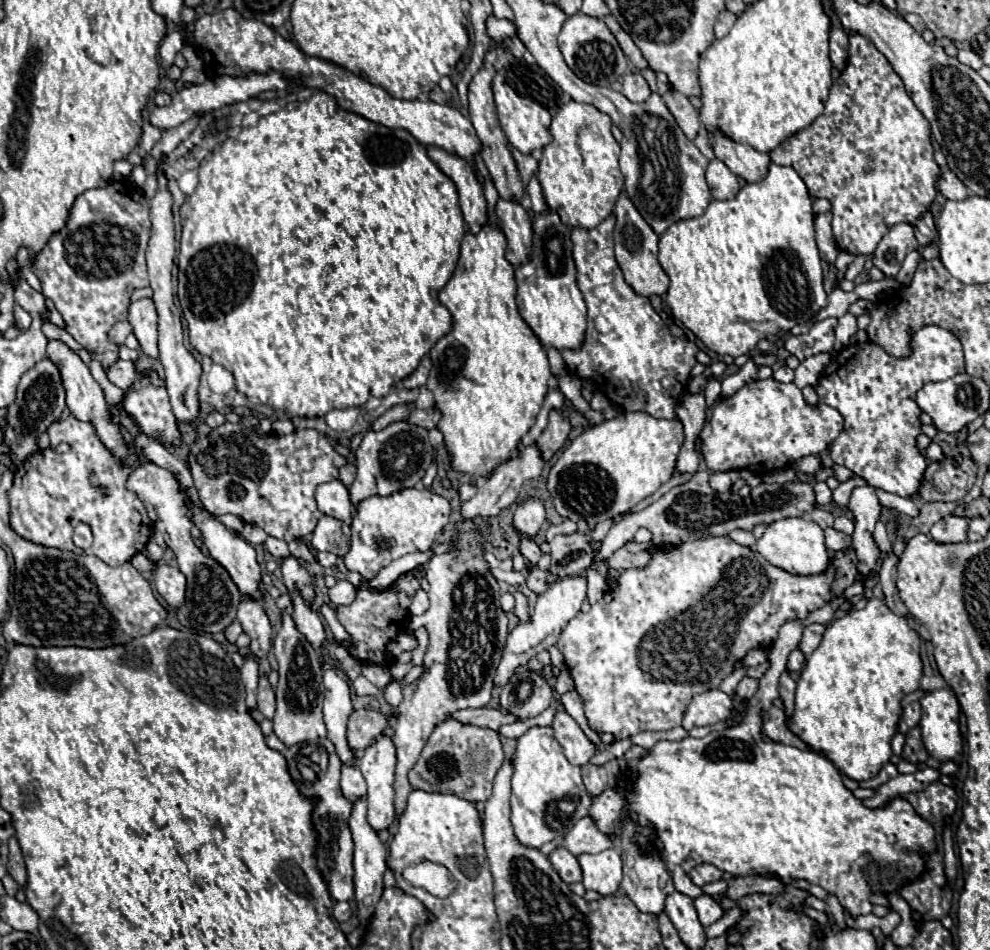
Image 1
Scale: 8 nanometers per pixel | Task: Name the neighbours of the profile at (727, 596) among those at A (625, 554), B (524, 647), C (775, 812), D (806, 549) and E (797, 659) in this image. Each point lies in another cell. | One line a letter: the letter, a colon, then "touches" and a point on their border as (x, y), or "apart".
A: touches (638, 566)
B: touches (566, 626)
C: touches (778, 632)
D: touches (785, 569)
E: apart

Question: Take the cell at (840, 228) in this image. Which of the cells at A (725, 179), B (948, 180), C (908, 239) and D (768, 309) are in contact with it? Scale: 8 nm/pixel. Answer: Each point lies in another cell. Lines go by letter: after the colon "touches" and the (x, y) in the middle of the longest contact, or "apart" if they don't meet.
A: apart
B: touches (937, 183)
C: touches (888, 230)
D: touches (796, 173)

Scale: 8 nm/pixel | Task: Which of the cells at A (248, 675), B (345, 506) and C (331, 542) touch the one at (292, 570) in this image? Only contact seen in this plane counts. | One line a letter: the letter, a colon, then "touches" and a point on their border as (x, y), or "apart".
A: apart
B: apart
C: apart

